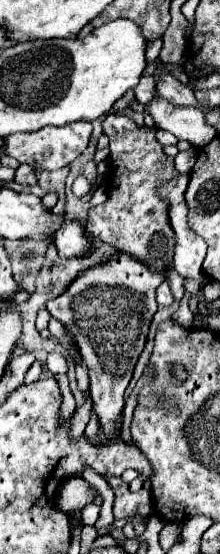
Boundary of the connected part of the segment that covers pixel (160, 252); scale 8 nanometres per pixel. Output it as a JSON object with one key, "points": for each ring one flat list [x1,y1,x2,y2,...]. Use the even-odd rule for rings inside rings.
{"points":[[110,113,102,121,104,133,110,139,110,174,108,199,92,207,84,221,84,229,94,237,110,247,118,249,120,253,132,255,136,261,144,263,148,269,166,277,168,269,172,269,172,255,174,255,174,233,168,221,168,203,164,197,158,195,158,187,164,181,176,179,180,173,174,167,174,157,164,153,164,147,156,139,156,127,146,127,134,123,126,115],[132,133,132,149,128,149,128,135],[172,159,172,161,170,161],[116,167,114,179,110,177]]}

